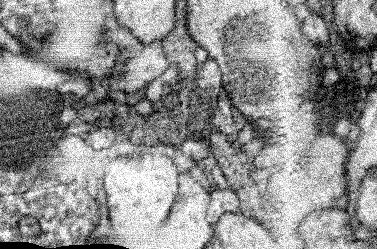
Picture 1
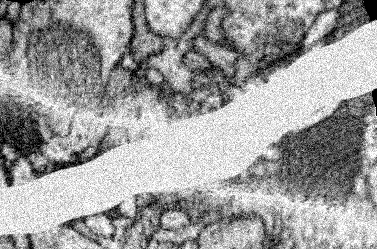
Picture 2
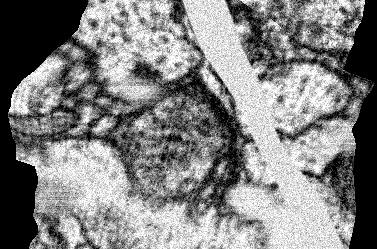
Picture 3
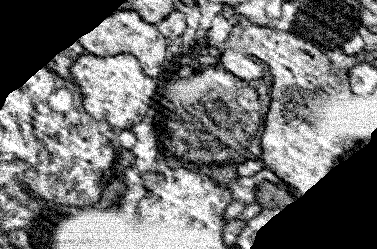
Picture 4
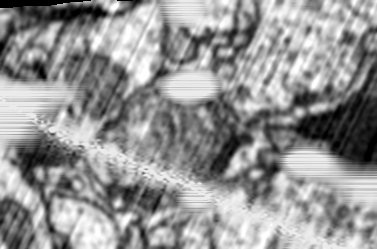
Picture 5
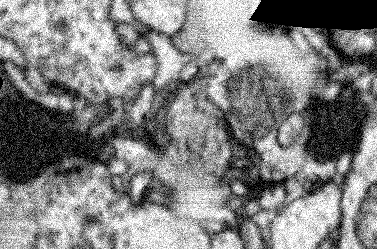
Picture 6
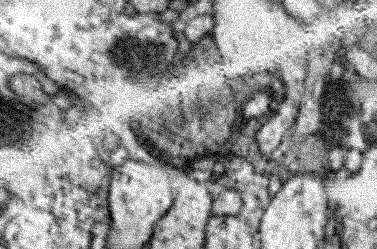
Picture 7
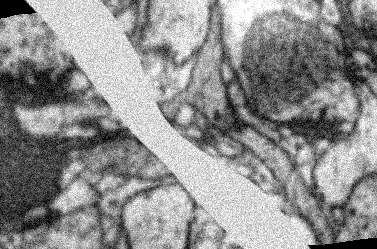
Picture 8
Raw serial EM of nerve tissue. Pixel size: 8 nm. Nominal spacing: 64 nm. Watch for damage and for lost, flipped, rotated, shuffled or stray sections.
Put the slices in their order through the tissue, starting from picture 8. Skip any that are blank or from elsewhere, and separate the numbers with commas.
8, 1, 2, 6, 5, 4, 3, 7

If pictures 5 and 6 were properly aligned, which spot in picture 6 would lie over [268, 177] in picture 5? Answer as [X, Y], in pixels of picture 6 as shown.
[114, 168]

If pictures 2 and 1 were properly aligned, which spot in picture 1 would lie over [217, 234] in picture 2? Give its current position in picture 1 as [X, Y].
[156, 168]

